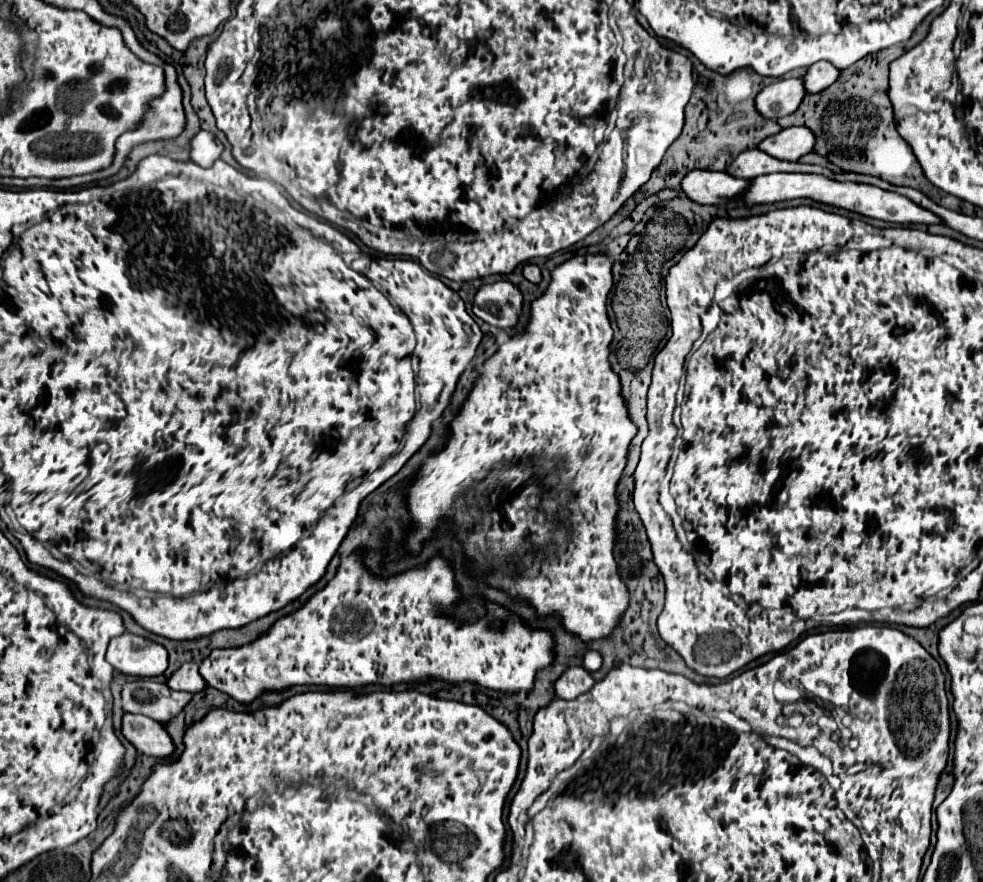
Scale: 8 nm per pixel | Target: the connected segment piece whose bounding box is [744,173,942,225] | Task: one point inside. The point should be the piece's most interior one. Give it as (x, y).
(868, 200)

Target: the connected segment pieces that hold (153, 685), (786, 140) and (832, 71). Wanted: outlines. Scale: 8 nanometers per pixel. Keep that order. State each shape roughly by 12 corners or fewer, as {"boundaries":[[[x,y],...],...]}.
{"boundaries":[[[148,679],[122,691],[126,713],[162,725],[174,719],[190,693]],[[788,127],[764,139],[760,149],[784,161],[798,161],[814,149],[808,127]],[[828,61],[814,63],[804,75],[808,93],[820,93],[840,75]]]}

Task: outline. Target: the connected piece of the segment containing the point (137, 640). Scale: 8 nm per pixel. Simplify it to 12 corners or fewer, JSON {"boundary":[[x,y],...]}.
{"boundary":[[124,633],[106,661],[120,673],[156,677],[168,667],[162,645]]}

